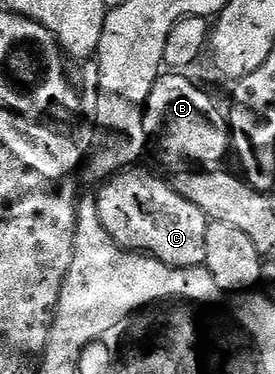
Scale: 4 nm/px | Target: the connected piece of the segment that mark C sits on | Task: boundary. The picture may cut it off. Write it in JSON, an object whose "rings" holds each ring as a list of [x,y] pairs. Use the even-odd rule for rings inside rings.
{"rings":[[[132,166],[115,176],[108,177],[99,185],[100,193],[94,196],[98,218],[102,226],[114,238],[114,242],[129,252],[139,252],[153,256],[171,268],[198,268],[206,265],[206,230],[209,226],[208,216],[194,202],[186,202],[178,190],[172,188],[167,179],[147,172],[144,166]]]}

